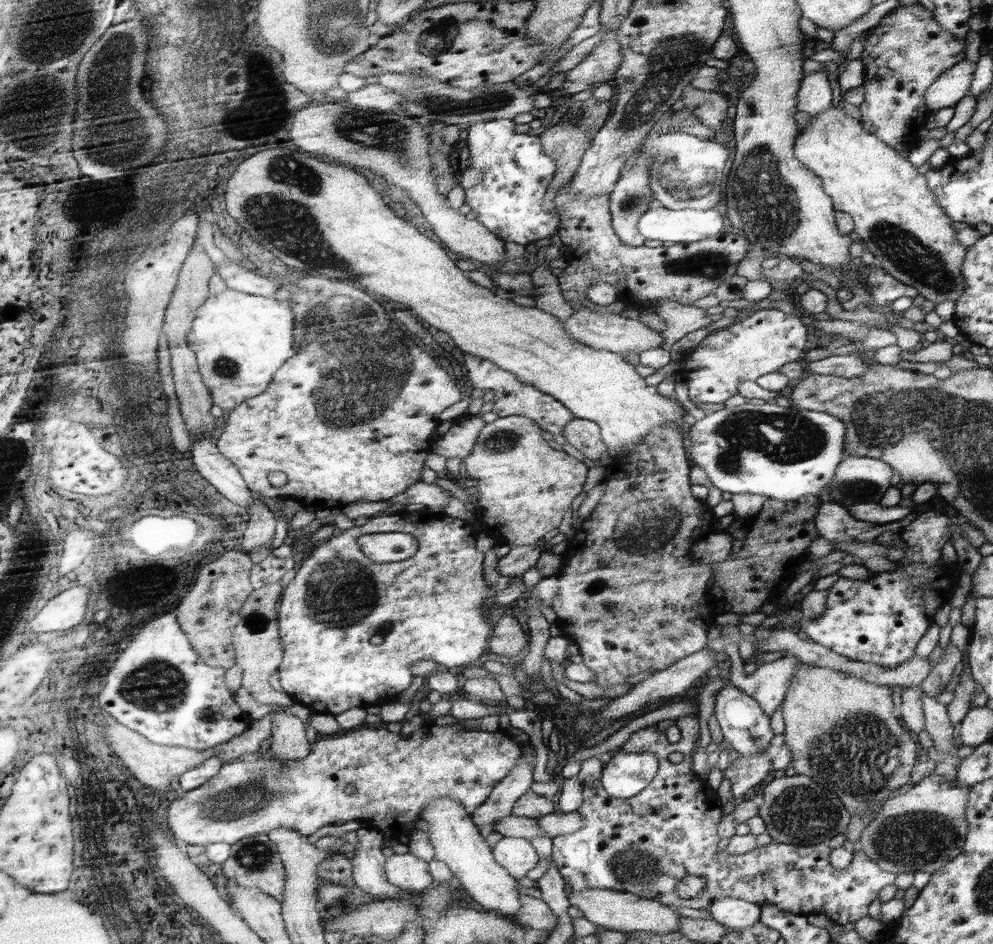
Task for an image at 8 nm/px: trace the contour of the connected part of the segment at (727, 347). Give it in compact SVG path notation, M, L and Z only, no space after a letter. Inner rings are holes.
M758 309L743 321L716 333L711 332L703 339L702 346L690 350L685 366L678 371L689 384L690 400L694 403L722 404L738 394L739 384L780 371L788 363L796 363L802 352L806 352L806 321L779 309Z

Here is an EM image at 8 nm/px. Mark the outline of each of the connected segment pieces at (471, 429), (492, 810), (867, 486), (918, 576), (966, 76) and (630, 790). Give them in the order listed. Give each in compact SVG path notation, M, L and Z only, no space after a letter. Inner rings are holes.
M494 399L485 402L477 415L464 415L447 424L449 429L437 438L434 453L444 458L461 458L462 462L472 452L485 427L481 414L493 410Z
M530 740L525 744L524 754L516 763L514 771L494 788L487 802L471 815L476 828L482 833L493 832L501 818L510 816L515 808L514 804L530 790L530 785L534 782L532 779L534 768L529 757L530 746L534 745Z
M845 452L833 482L827 486L824 497L820 498L822 502L834 502L846 508L858 503L880 503L886 490L891 487L890 478L894 473L895 470L886 464L886 459L852 456Z
M944 512L919 513L918 518L897 534L898 542L908 544L904 559L896 561L900 565L898 569L878 572L874 579L867 581L840 577L829 588L824 614L818 619L802 616L801 627L806 631L808 639L845 656L848 660L874 663L891 669L906 663L916 654L916 645L928 632L930 624L936 622L936 612L940 612L944 604L950 604L952 594L956 592L958 579L952 576L952 572L946 572L948 566L940 565L941 560L944 560L944 544L952 540L950 523L951 520Z
M964 58L944 71L925 94L925 105L934 112L948 106L954 107L961 98L969 94L976 67L977 63Z
M617 752L607 756L609 759L604 762L601 775L603 789L613 797L632 798L640 794L656 776L659 760L652 752L628 753Z

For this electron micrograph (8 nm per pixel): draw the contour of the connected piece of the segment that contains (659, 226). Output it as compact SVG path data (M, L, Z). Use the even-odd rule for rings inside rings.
M657 204L640 217L636 228L646 240L699 242L723 233L724 216L716 210L672 210Z

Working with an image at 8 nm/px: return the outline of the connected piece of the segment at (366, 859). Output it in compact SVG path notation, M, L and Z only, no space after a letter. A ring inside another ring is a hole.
M369 828L368 834L360 837L351 861L352 878L366 894L379 899L399 898L406 893L387 879L384 870L386 856L382 852L384 842L384 836L374 828Z

